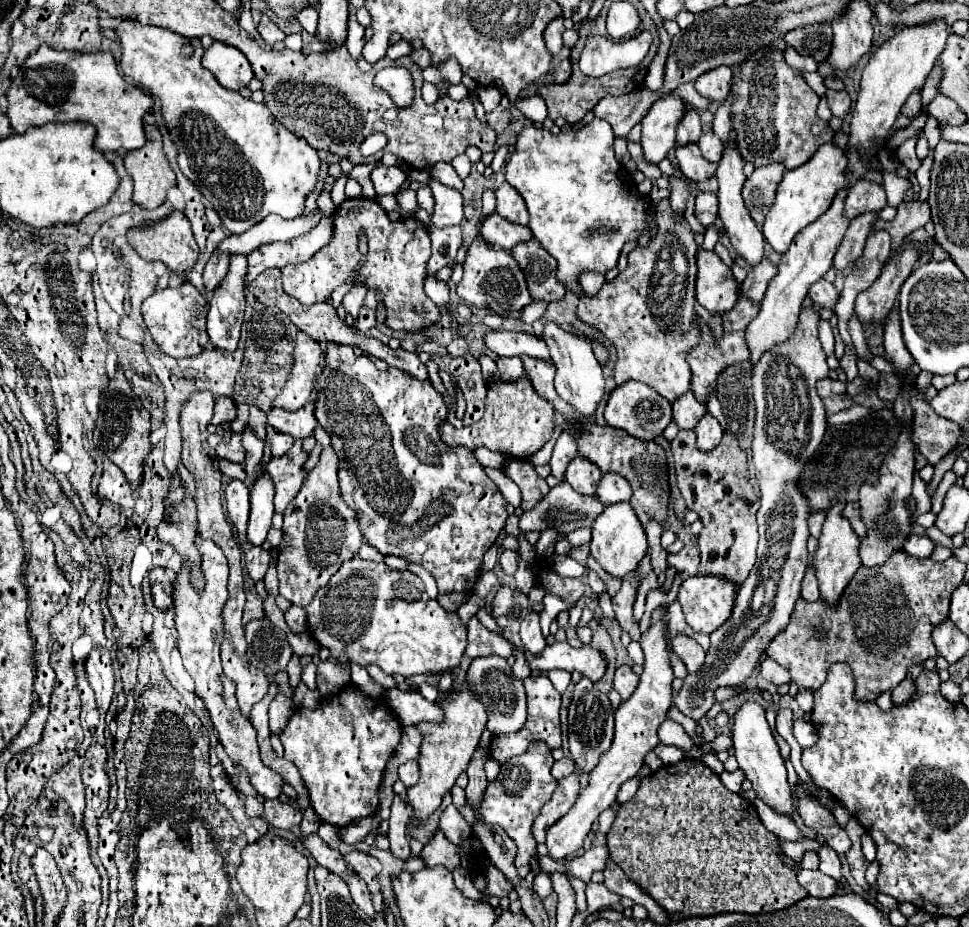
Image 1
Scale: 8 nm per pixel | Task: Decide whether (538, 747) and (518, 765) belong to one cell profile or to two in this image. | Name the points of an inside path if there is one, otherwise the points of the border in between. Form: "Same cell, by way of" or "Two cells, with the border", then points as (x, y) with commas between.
Same cell, by way of (530, 759)

